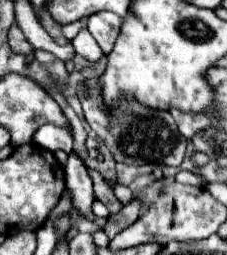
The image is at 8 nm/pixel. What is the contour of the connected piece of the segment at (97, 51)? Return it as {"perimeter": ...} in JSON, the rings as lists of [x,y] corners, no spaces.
{"perimeter":[[[81,29],[71,43],[75,47],[75,53],[85,57],[87,61],[99,61],[103,57],[101,47],[95,43],[95,39],[91,37],[91,33],[87,29]]]}

